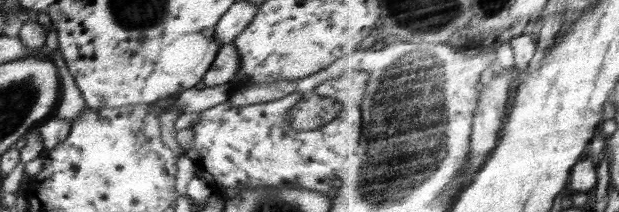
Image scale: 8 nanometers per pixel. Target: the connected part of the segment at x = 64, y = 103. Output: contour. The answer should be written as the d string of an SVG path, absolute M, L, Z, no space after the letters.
M59 49L50 58L52 58L54 64L58 66L61 81L61 97L56 104L54 113L72 125L74 124L74 120L80 116L80 112L88 107L86 106L86 101L82 99L82 93L78 91L74 77L70 75L68 66Z

